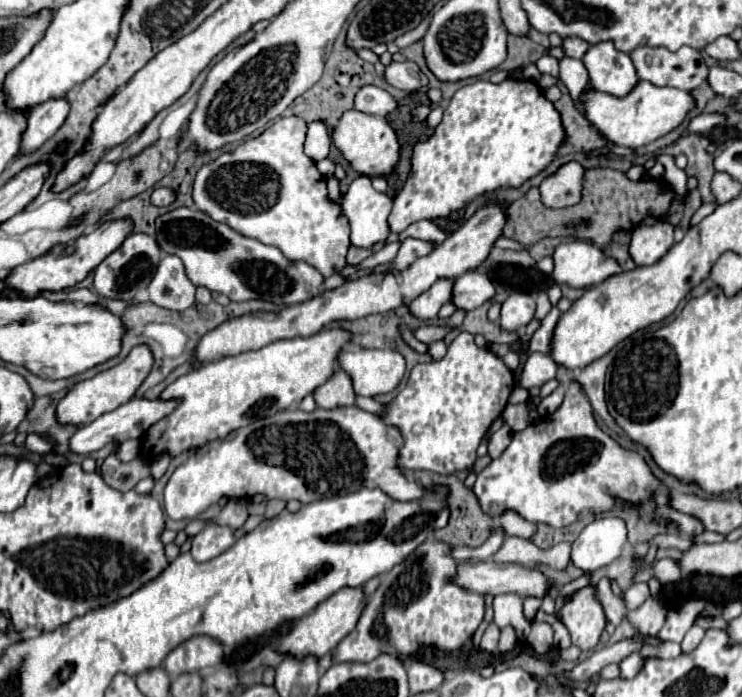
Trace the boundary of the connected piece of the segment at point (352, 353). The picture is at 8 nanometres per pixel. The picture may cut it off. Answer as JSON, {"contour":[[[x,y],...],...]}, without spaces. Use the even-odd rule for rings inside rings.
{"contour":[[[345,345],[339,351],[337,365],[351,377],[355,395],[365,397],[393,391],[405,373],[405,359],[401,353],[357,345]]]}

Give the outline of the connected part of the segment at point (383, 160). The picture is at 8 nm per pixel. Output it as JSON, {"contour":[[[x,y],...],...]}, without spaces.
{"contour":[[[355,109],[345,111],[339,119],[339,123],[333,127],[331,139],[333,139],[335,147],[341,151],[341,155],[349,161],[349,165],[355,171],[369,175],[369,177],[389,175],[399,161],[399,143],[397,143],[395,131],[389,127],[385,117],[367,115],[367,113],[355,111]]]}

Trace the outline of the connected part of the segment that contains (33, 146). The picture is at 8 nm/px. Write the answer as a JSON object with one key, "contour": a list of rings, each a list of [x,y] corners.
{"contour":[[[51,99],[35,107],[27,117],[27,127],[21,135],[21,149],[19,155],[29,155],[37,151],[53,133],[63,125],[67,117],[67,101],[65,99]]]}

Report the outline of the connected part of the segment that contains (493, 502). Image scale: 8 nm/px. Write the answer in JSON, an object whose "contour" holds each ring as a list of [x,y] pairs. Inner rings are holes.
{"contour":[[[571,383],[561,407],[553,415],[513,433],[511,445],[501,453],[501,457],[493,459],[491,465],[477,475],[473,493],[483,511],[493,517],[513,509],[531,523],[547,523],[551,527],[571,525],[583,509],[593,513],[609,511],[615,507],[615,497],[625,507],[639,499],[643,501],[643,511],[649,495],[655,493],[659,507],[649,513],[651,519],[675,521],[681,531],[685,531],[683,525],[695,525],[699,531],[699,519],[667,507],[667,493],[657,493],[659,485],[661,483],[651,475],[639,453],[623,449],[597,427],[591,405],[583,399],[583,391]]]}

